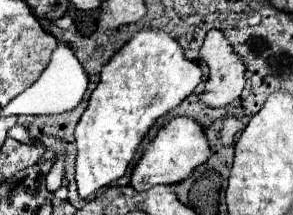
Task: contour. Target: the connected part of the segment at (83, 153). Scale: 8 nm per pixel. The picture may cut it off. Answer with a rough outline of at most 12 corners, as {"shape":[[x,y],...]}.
{"shape":[[164,31],[102,69],[76,125],[78,195],[120,179],[200,83]]}

